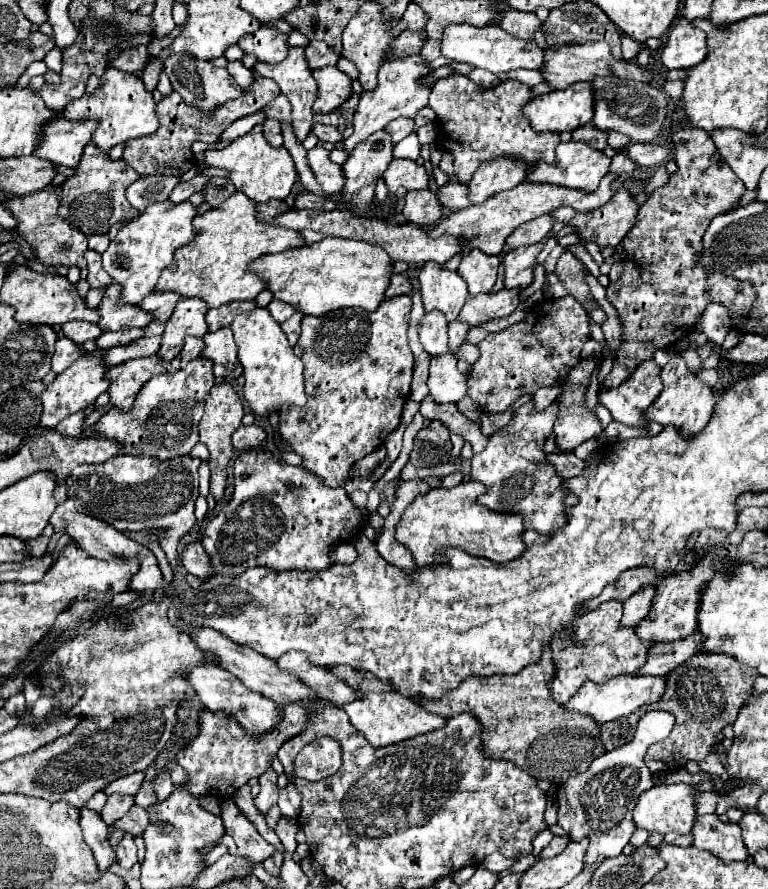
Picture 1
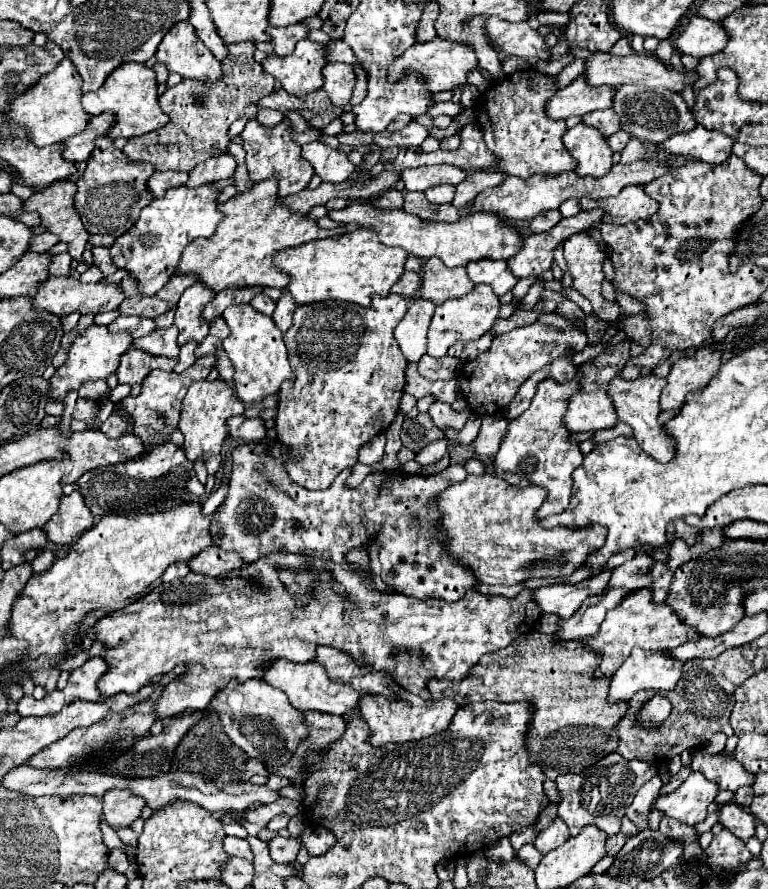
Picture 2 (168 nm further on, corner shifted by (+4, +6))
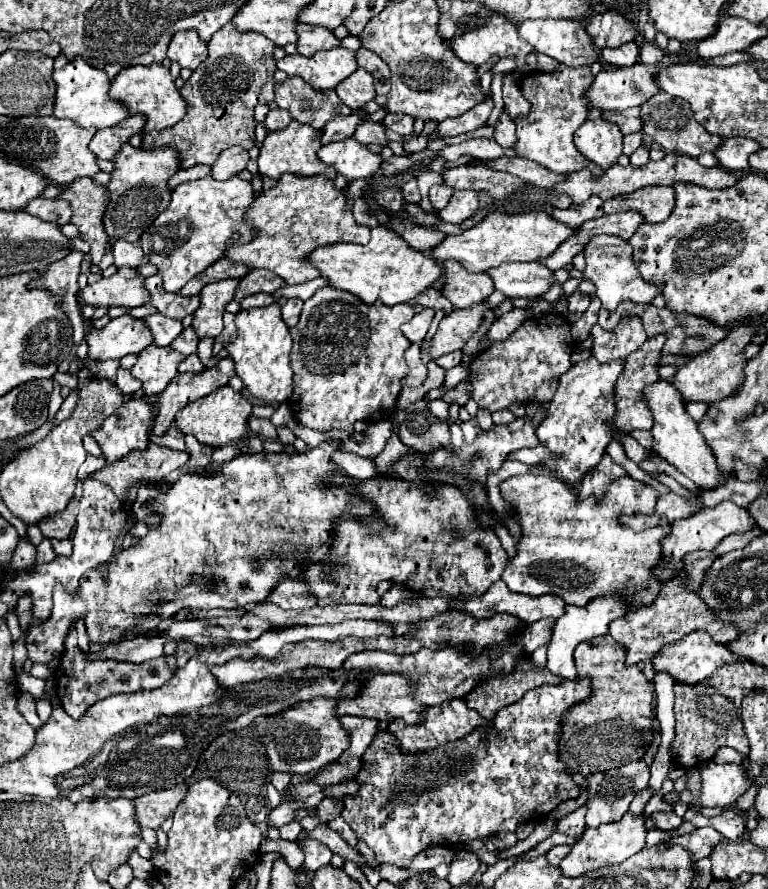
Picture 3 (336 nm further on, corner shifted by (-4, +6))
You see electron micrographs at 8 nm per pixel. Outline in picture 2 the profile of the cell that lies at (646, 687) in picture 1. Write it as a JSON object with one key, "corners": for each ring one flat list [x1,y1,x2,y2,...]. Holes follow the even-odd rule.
{"corners":[[634,649,630,657,622,663,622,667,612,675,608,701,630,701,632,695,642,689,670,691,680,679,682,665,682,661,668,659,662,651,650,653]]}

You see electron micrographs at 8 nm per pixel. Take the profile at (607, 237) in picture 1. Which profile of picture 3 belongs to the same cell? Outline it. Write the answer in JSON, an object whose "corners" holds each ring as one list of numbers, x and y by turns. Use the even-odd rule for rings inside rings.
{"corners":[[644,187,642,191,630,193,630,197,614,197,604,201,604,213,638,211,648,223,662,223,674,209,672,187]]}

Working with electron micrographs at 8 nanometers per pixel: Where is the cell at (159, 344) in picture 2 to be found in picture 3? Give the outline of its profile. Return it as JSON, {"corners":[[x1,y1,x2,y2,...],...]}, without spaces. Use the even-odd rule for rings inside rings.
{"corners":[[188,327,188,329,184,329,184,331,180,333,180,337,178,337,178,339,174,339,172,349,180,351,180,353,184,353,184,355,188,357,188,355,194,355,194,353,196,353,198,341,200,341,200,339,198,339,196,331,194,331,192,327]]}

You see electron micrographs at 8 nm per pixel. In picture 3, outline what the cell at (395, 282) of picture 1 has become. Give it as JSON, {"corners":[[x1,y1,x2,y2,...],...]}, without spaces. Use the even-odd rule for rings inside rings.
{"corners":[[434,287,426,289,424,293,420,293,420,297,416,299,416,303,422,305,422,307,430,307,430,309,444,311,446,315,448,315,448,311,454,311,454,305,440,291,436,291]]}

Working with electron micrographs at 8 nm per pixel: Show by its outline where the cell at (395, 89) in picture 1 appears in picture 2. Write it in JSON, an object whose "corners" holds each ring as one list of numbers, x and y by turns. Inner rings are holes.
{"corners":[[436,37,434,41,428,41,428,43,414,43,398,59,394,59,394,63,388,69,388,83,398,83,408,73,416,73,418,77,424,79,424,85,428,91,432,93,452,91,456,85,466,83,466,73,476,69,476,65,478,65,478,59,472,49,468,49,462,43,452,43]]}

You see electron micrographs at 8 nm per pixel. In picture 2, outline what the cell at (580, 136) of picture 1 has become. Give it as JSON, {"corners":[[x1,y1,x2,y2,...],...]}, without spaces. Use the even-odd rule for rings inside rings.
{"corners":[[604,109,604,111,592,111,590,115,584,115,584,117,582,117,582,123,584,123,584,125,588,125,588,127,598,129,598,131,600,131,604,137,614,135,614,133,620,129,618,115,616,115,612,109]]}

